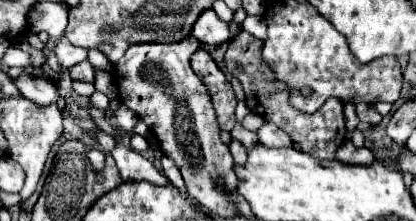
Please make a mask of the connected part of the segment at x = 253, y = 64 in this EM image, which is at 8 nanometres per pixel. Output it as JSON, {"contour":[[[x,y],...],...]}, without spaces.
{"contour":[[[241,30],[233,42],[229,44],[229,50],[225,54],[225,64],[229,68],[229,72],[243,84],[243,90],[247,94],[247,106],[265,116],[269,122],[273,122],[275,126],[279,126],[281,130],[285,130],[295,144],[311,154],[317,160],[333,160],[335,158],[335,150],[343,144],[345,140],[345,124],[343,124],[343,104],[337,98],[329,98],[317,112],[313,114],[303,114],[299,110],[295,110],[289,104],[289,88],[281,82],[277,82],[271,74],[271,70],[267,68],[267,64],[261,60],[261,48],[263,48],[263,40],[251,36],[247,30]]]}

